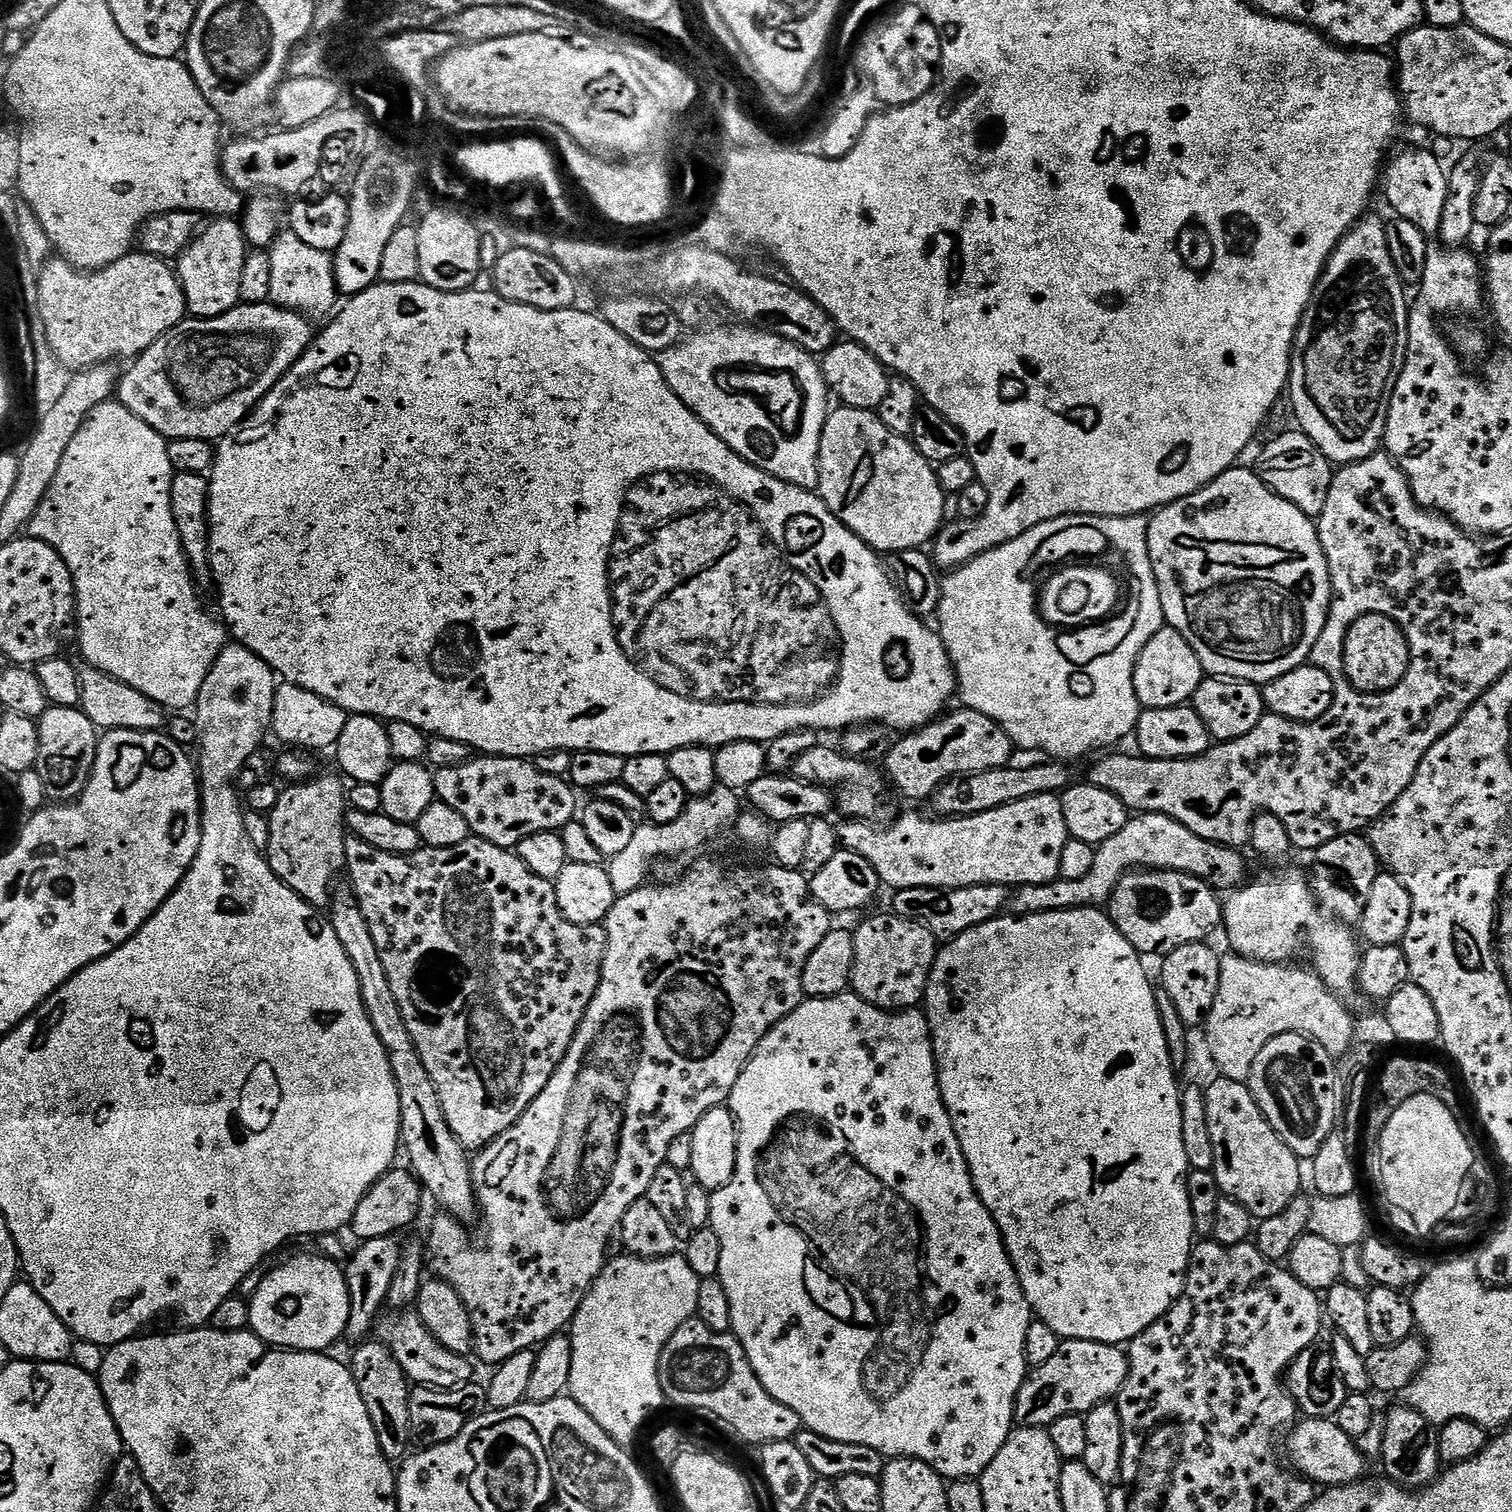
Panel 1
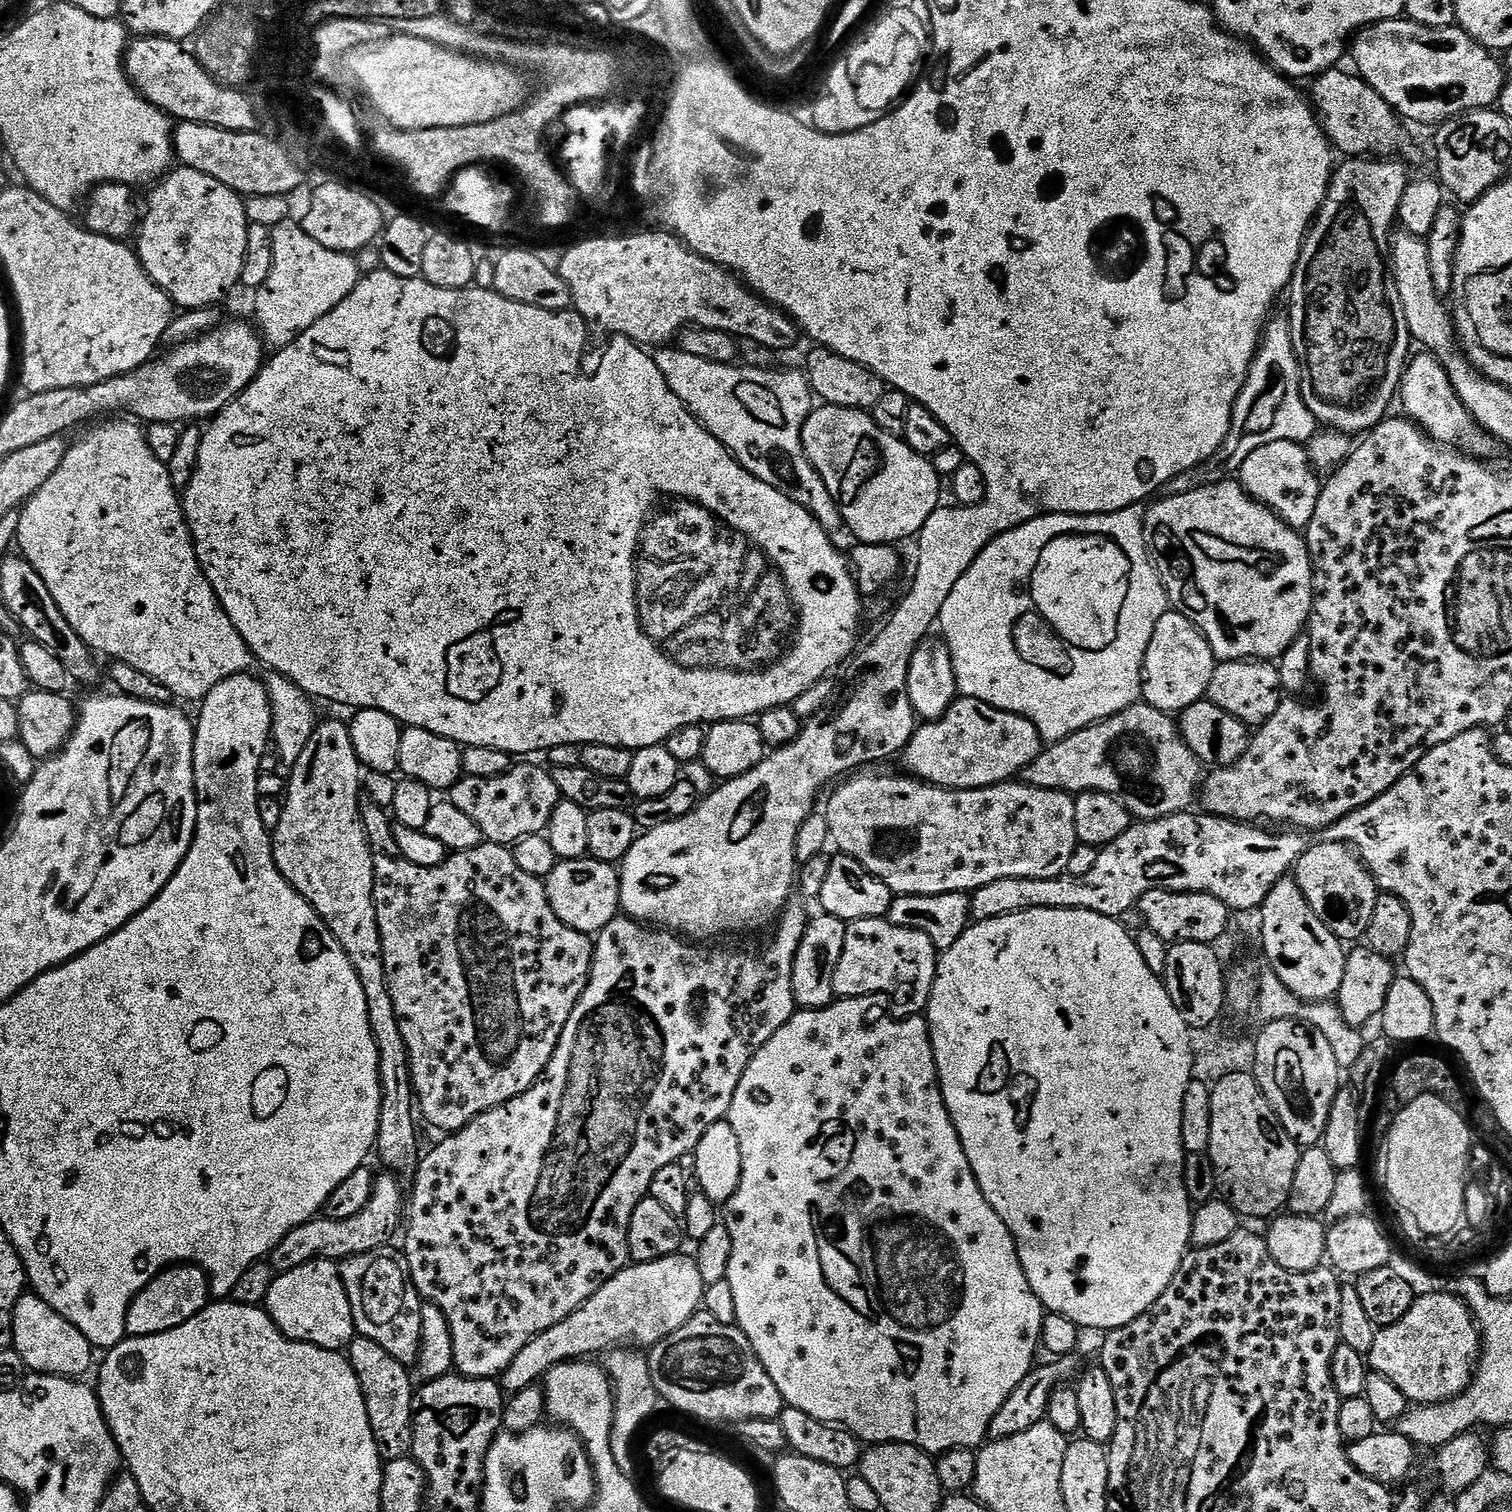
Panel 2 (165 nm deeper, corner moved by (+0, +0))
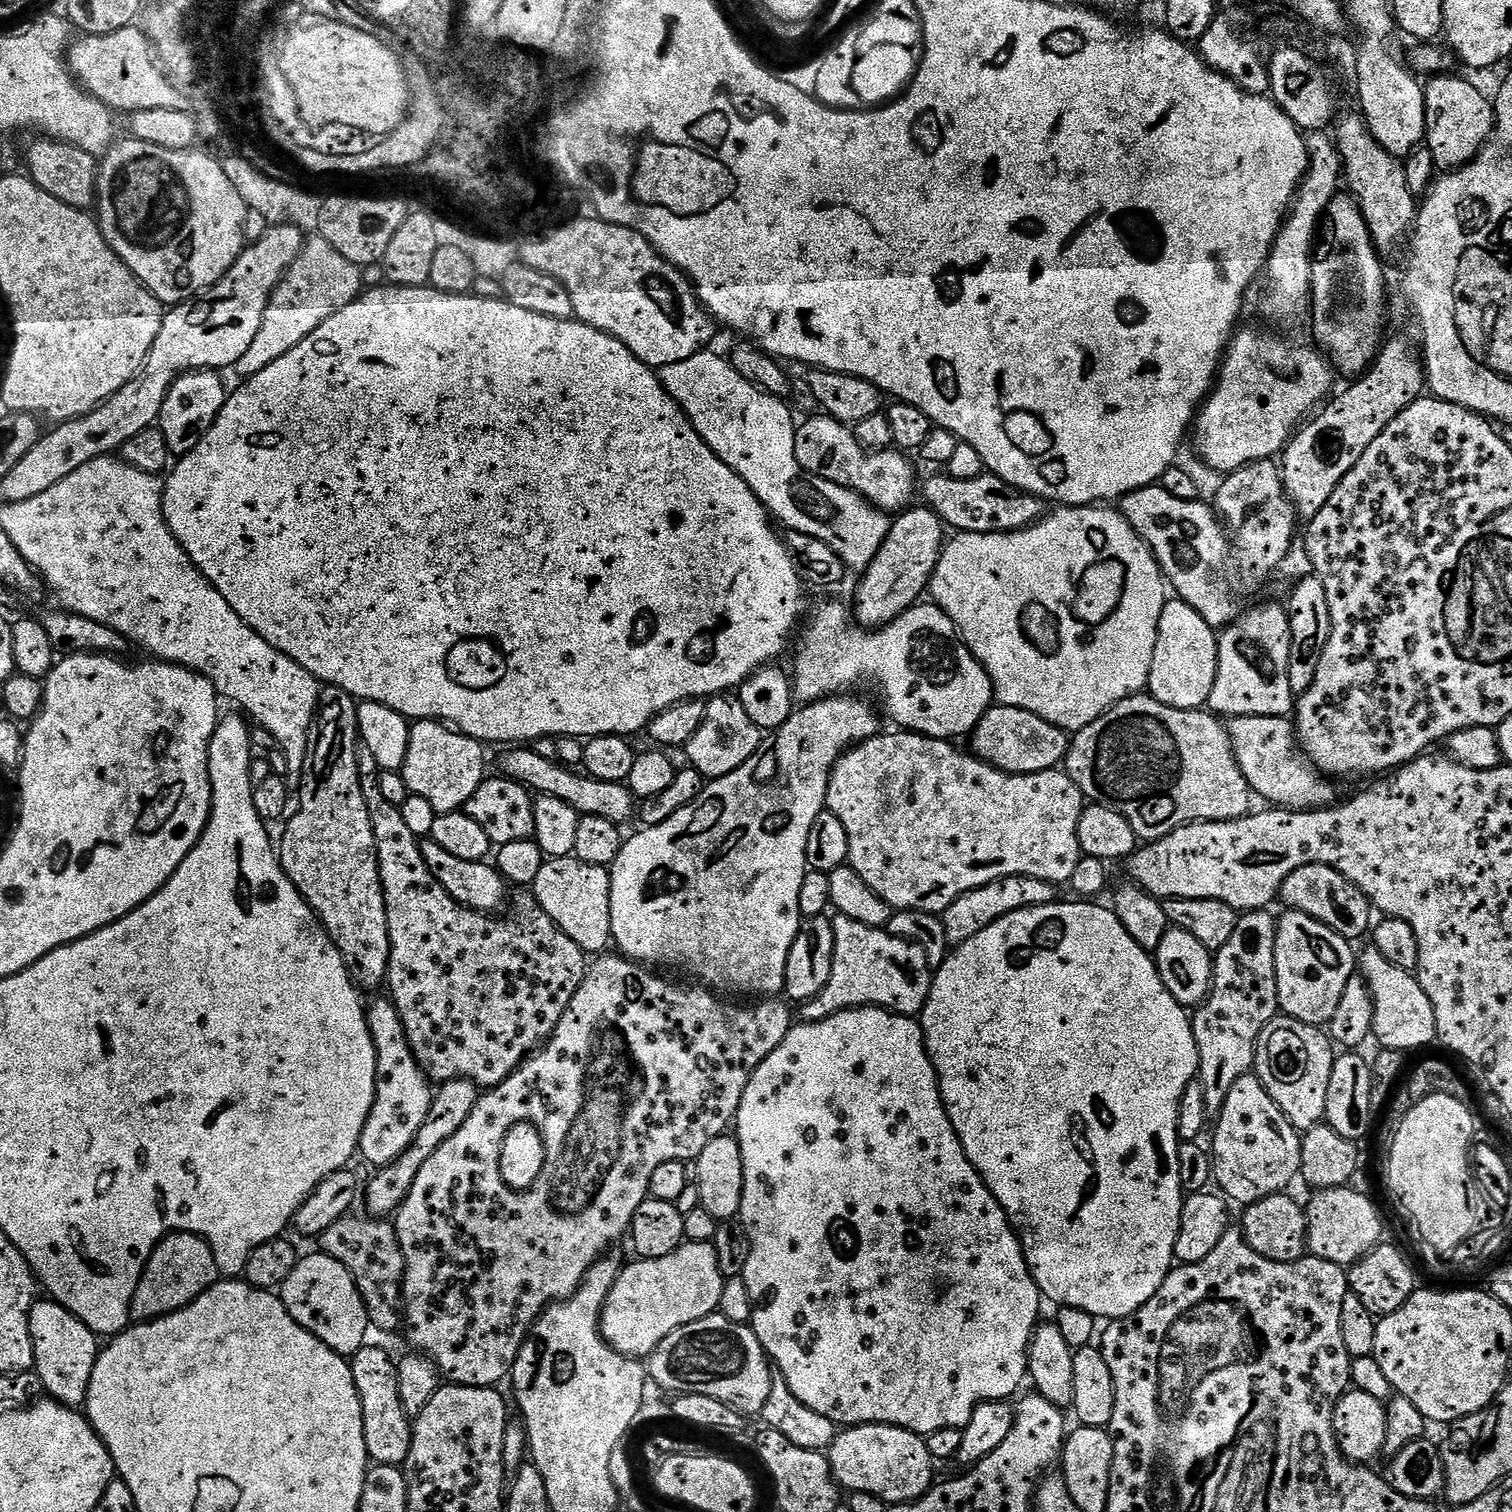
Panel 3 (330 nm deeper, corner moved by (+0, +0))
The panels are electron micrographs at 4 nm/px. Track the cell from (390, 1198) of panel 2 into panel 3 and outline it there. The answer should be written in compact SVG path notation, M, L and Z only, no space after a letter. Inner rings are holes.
M447 1080L446 1083L435 1089L430 1114L426 1118L426 1122L422 1122L422 1130L418 1130L414 1142L399 1158L386 1167L377 1169L373 1173L374 1178L365 1185L365 1211L370 1216L386 1218L399 1209L401 1202L408 1196L414 1179L418 1176L418 1170L422 1170L422 1166L426 1166L426 1158L430 1158L430 1154L434 1154L434 1150L438 1150L438 1146L442 1146L442 1142L446 1142L446 1138L458 1134L462 1122L466 1122L466 1118L470 1118L470 1110L474 1110L481 1095L481 1089L477 1088L472 1080Z

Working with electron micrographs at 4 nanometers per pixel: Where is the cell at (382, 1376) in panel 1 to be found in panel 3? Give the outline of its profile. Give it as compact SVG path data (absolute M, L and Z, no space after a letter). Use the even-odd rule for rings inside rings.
M373 1342L365 1343L350 1358L354 1386L362 1406L362 1426L366 1450L373 1465L402 1466L410 1454L412 1420L402 1410L402 1397L398 1395L398 1370L396 1360L384 1348Z

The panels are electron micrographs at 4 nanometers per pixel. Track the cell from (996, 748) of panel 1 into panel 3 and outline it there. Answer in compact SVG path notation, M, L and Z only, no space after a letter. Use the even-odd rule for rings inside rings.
M1005 704L993 706L970 733L971 751L980 760L992 764L998 770L1009 772L1011 776L1038 774L1063 765L1070 743L1069 733L1046 722L1038 714L1021 708L1011 708Z

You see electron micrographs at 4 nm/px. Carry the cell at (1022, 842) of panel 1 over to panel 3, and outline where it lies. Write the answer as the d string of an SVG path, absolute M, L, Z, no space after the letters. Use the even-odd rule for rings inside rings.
M885 731L866 742L857 744L854 748L849 748L832 768L832 776L828 779L826 808L836 815L838 822L842 822L842 826L846 829L846 838L850 842L848 864L860 875L862 882L866 882L866 886L874 890L874 894L881 896L894 910L918 910L942 914L948 909L950 902L954 902L954 898L978 886L986 886L986 882L994 882L998 878L1029 876L1045 880L1047 884L1067 885L1070 874L1074 874L1082 855L1078 842L1078 822L1086 807L1082 790L1068 777L1067 772L1051 768L1038 774L1011 776L1009 772L998 770L994 765L978 759L975 754L969 754L967 751L959 752L955 748L957 746L955 743L935 740L933 736L924 736L920 732L891 731Z

